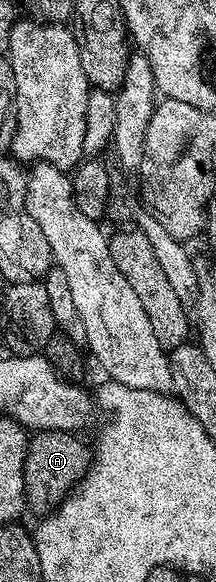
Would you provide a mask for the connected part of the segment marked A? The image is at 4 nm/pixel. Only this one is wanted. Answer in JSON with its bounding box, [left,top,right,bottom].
[24,431,92,515]

